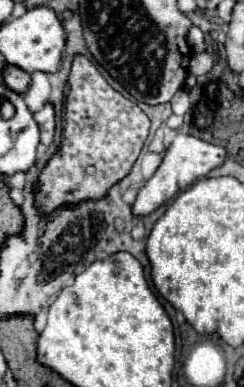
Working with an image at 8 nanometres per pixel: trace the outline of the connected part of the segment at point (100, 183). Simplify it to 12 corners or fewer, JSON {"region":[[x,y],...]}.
{"region":[[74,57],[40,215],[102,199],[132,171],[146,113]]}

